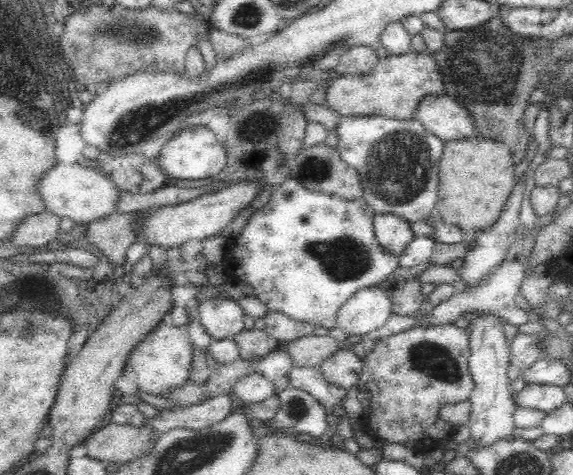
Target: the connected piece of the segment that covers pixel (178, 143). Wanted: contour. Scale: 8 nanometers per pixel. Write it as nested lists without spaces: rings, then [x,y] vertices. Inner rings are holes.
[[[204,126],[187,127],[171,138],[167,138],[167,142],[163,142],[158,156],[160,169],[171,179],[209,179],[211,176],[223,172],[227,166],[225,147],[214,133]]]

